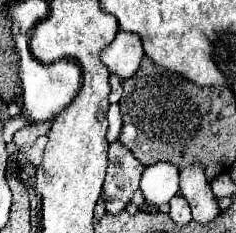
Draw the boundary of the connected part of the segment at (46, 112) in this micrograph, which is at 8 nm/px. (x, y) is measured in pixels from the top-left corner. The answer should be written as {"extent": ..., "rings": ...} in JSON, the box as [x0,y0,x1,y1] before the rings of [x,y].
{"extent":[19,61,81,123],"rings":[[[55,61],[51,65],[45,63],[27,63],[25,71],[19,65],[19,85],[21,87],[21,111],[27,115],[31,123],[51,121],[55,115],[65,111],[69,103],[75,99],[81,87],[81,69],[75,61]]]}

